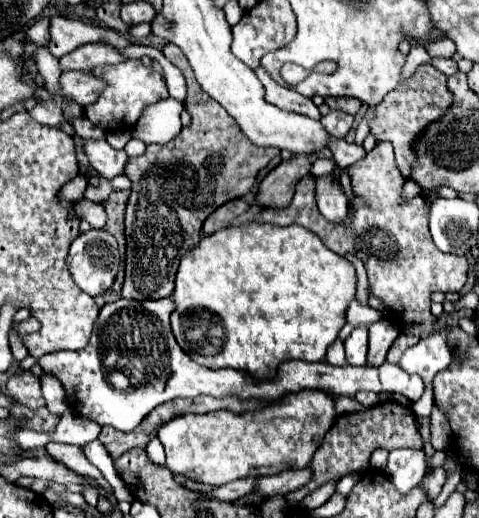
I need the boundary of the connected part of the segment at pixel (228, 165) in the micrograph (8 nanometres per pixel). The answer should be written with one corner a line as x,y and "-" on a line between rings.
168,43
162,52
174,66
182,70
186,78
186,84
188,84
186,110
192,116
192,124
188,128
182,128
182,132
168,144
146,146
146,152
142,156
130,158
126,166
126,176
132,180
132,194
126,206
126,280
122,288
122,298
130,298
130,300
150,300
150,298
158,300
158,298
172,296
180,256
184,256
188,250
192,250
200,242
200,230
204,220
228,200
250,194
256,184
256,174
274,156
280,154
278,148
260,148
252,144
240,132
232,116
200,88
196,78
190,78
192,68
188,66
184,52
176,44

